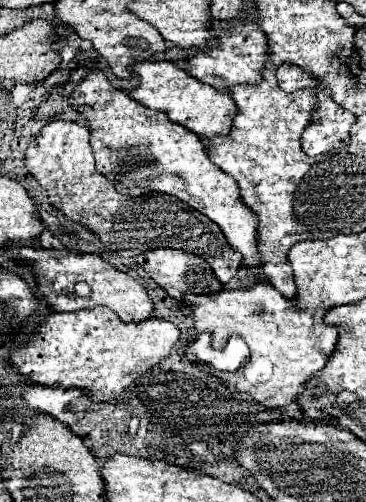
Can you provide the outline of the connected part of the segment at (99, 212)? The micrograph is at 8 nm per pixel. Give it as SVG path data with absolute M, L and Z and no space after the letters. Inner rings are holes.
M50 121L30 143L24 153L28 173L48 191L48 201L62 211L68 221L80 223L96 233L102 245L120 257L136 257L158 247L186 249L206 257L216 279L226 285L242 267L242 255L232 249L222 229L190 205L166 193L126 197L114 189L114 183L94 167L90 149L90 131L74 121Z

